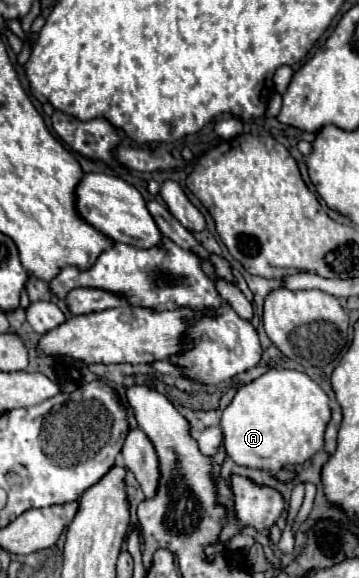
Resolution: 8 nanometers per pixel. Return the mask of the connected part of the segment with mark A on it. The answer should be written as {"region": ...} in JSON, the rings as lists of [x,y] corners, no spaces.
{"region":[[[268,369],[252,383],[242,385],[236,397],[232,399],[232,403],[226,407],[220,423],[224,433],[224,447],[228,457],[232,457],[236,465],[246,465],[246,467],[256,467],[256,469],[266,469],[276,473],[284,465],[304,463],[306,459],[322,451],[324,429],[330,421],[330,415],[332,411],[328,405],[328,395],[306,373],[294,369]]]}

